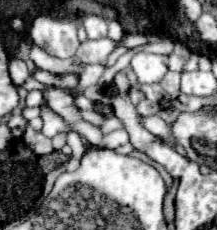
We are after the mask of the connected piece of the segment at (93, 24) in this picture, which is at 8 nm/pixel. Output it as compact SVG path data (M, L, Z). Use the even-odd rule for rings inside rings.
M85 16L83 26L86 28L86 32L88 32L88 38L90 38L90 40L98 40L98 38L104 38L104 36L108 34L107 21L101 16Z

